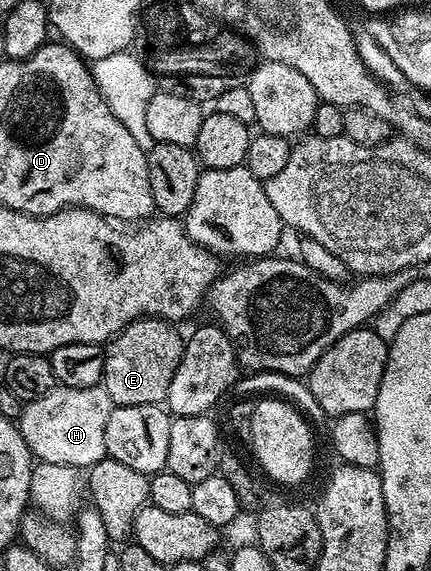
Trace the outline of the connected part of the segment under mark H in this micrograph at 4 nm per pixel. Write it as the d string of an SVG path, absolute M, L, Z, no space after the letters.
M104 386L96 388L55 387L43 398L28 401L21 409L19 427L30 452L42 464L62 464L78 470L88 470L92 464L106 459L105 439L107 438L107 418L111 418L115 405Z

